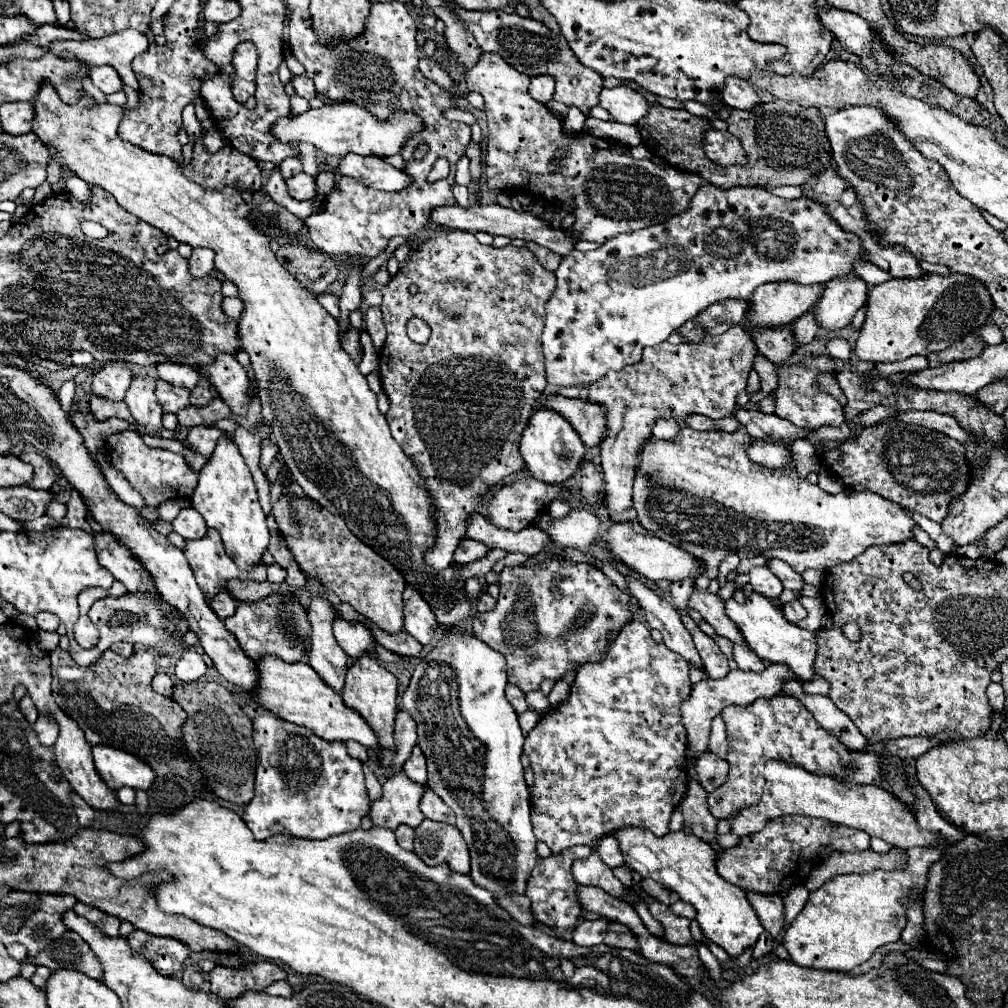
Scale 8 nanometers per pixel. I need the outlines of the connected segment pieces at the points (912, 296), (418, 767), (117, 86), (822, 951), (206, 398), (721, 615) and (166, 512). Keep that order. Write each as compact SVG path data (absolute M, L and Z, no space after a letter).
M926 274L914 280L890 280L874 286L866 300L866 320L856 340L856 356L864 362L898 362L908 356L944 350L986 324L994 302L988 290L964 274Z
M414 746L412 750L412 756L408 758L408 762L404 764L404 772L410 780L418 782L418 784L426 784L428 780L428 772L426 772L426 760L424 760L424 754L420 750L420 746Z
M100 66L100 68L90 68L88 76L92 78L94 86L100 88L106 96L108 94L114 94L118 90L122 90L122 80L118 76L118 72L112 68L112 66Z
M942 846L934 848L908 848L908 864L904 870L874 870L866 874L844 874L844 876L834 876L828 880L824 886L818 890L810 892L806 906L802 912L794 918L790 928L786 930L782 944L788 950L790 958L796 964L802 964L806 968L820 968L820 970L842 970L850 972L854 966L860 966L866 962L876 948L900 940L900 934L906 926L906 898L908 892L918 886L920 892L924 890L924 884L928 880L928 868L932 862L936 862L942 856Z
M200 378L200 384L190 392L190 402L192 406L206 406L214 396L216 396L214 388L204 378Z
M694 590L692 598L690 598L690 606L694 610L698 610L704 616L704 620L710 626L714 626L714 630L720 636L732 640L734 644L744 644L748 648L748 642L740 636L740 628L736 628L736 624L732 624L732 620L728 620L728 616L724 612L724 600L720 600L718 594L712 594L708 590L704 590L704 592Z
M176 498L176 500L168 500L168 502L160 504L160 506L156 508L156 512L158 512L158 516L160 516L162 520L172 522L172 520L176 518L176 514L178 514L182 508L188 508L188 506L192 506L188 498Z

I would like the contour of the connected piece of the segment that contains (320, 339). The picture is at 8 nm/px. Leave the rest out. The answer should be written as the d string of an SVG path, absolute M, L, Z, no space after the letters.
M48 82L40 84L32 104L36 112L32 120L32 132L44 140L58 162L64 164L72 174L80 176L92 186L102 186L118 200L122 208L150 226L156 226L166 236L174 236L178 242L186 242L192 248L210 248L216 252L216 270L220 270L238 286L240 298L244 300L244 314L240 318L238 334L242 348L248 352L252 362L254 380L258 386L256 396L262 404L262 418L266 424L270 424L272 440L278 444L292 478L322 508L342 516L350 532L354 532L364 544L374 548L382 558L404 572L406 584L422 592L440 624L462 624L462 620L470 616L470 600L464 592L464 584L458 582L456 572L448 568L438 572L438 578L428 578L432 572L424 568L424 552L434 542L434 522L430 518L432 500L428 500L428 492L424 490L416 466L392 438L388 422L378 410L378 398L368 388L366 376L340 346L338 322L322 308L316 296L312 296L290 276L284 266L280 266L270 250L270 240L246 222L250 206L242 200L242 190L238 186L262 186L262 174L254 158L238 152L228 144L216 154L208 154L202 148L202 142L196 142L192 162L182 168L166 156L144 152L142 148L120 140L118 124L124 114L122 106L108 102L100 104L86 92L76 104L64 104L56 88L52 88Z

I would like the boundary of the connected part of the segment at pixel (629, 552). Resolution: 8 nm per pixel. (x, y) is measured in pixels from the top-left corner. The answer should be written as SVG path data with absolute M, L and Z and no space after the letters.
M636 520L612 524L612 528L602 536L602 542L612 552L614 558L618 558L626 566L634 568L640 576L654 580L654 582L658 582L658 580L670 580L670 582L696 580L700 574L706 572L704 562L694 558L690 552L668 544L666 540L658 540L658 536L652 536L652 532L642 528Z

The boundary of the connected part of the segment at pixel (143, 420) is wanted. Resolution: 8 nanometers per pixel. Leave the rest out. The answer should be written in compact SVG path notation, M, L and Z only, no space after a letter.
M136 376L126 392L124 402L128 404L134 420L146 428L150 436L160 436L162 430L162 406L154 394L154 378Z

